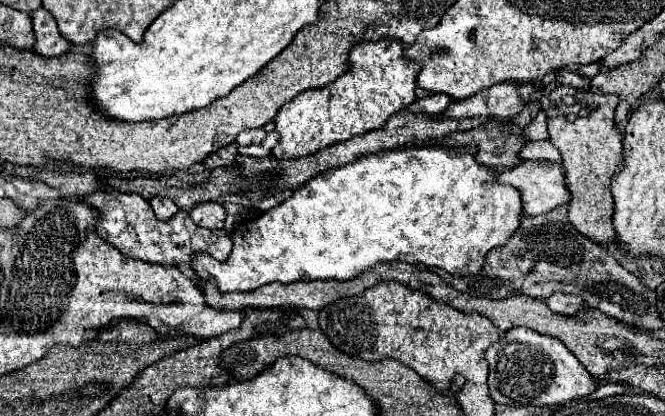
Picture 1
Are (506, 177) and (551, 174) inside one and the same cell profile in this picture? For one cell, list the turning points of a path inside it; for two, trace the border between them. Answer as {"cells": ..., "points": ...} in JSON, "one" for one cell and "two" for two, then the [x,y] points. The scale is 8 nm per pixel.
{"cells":"one","points":[[529,176]]}

